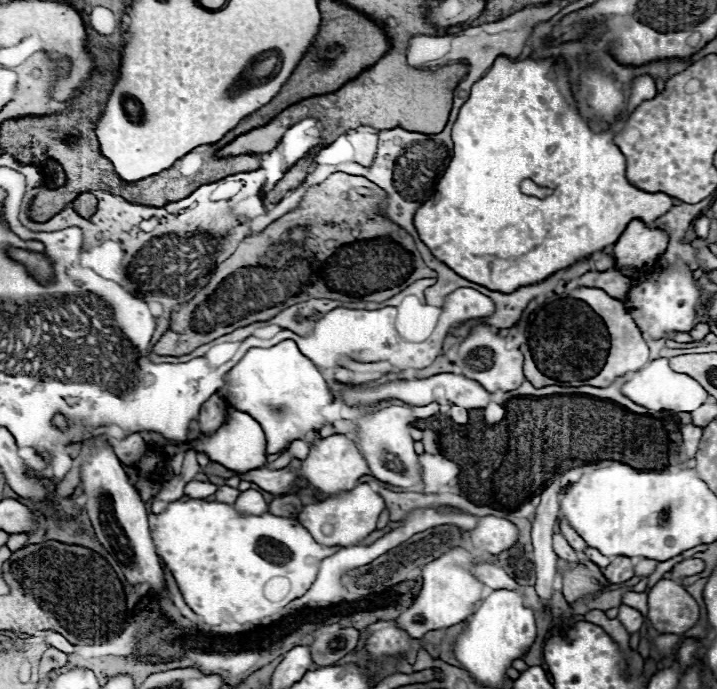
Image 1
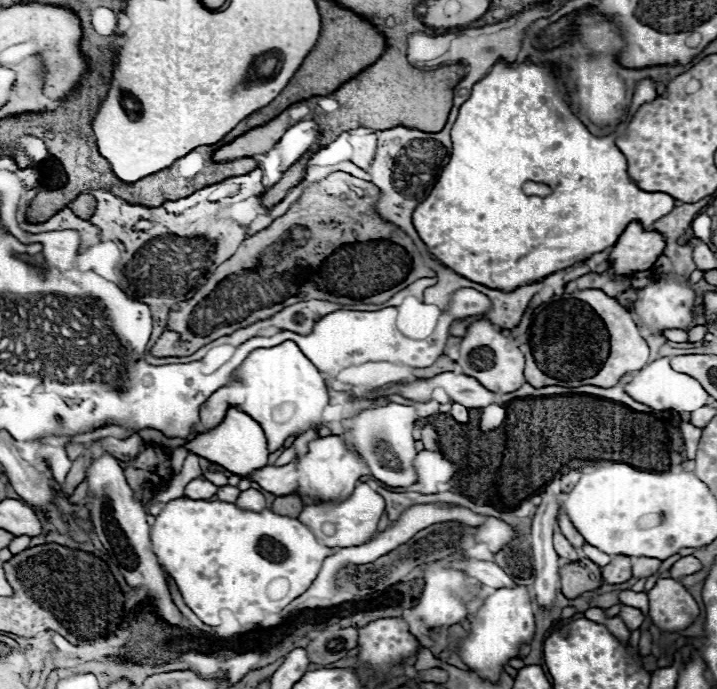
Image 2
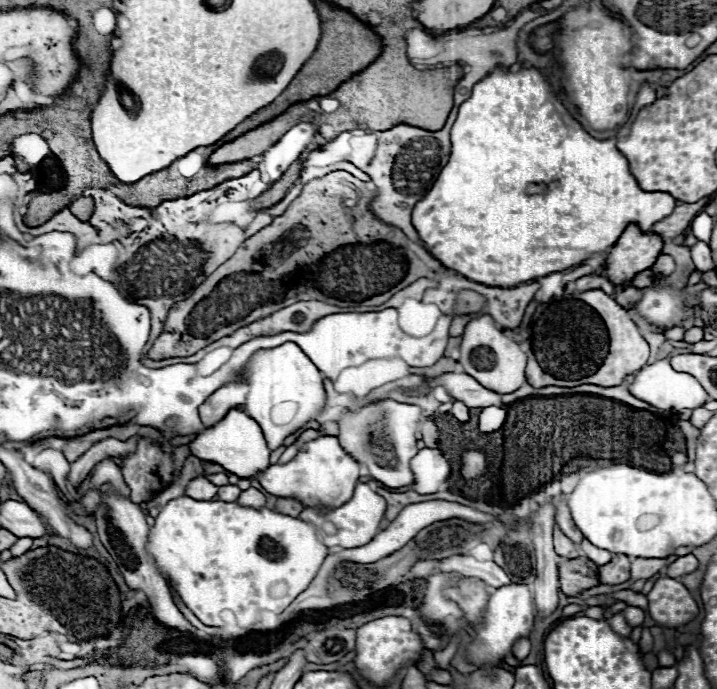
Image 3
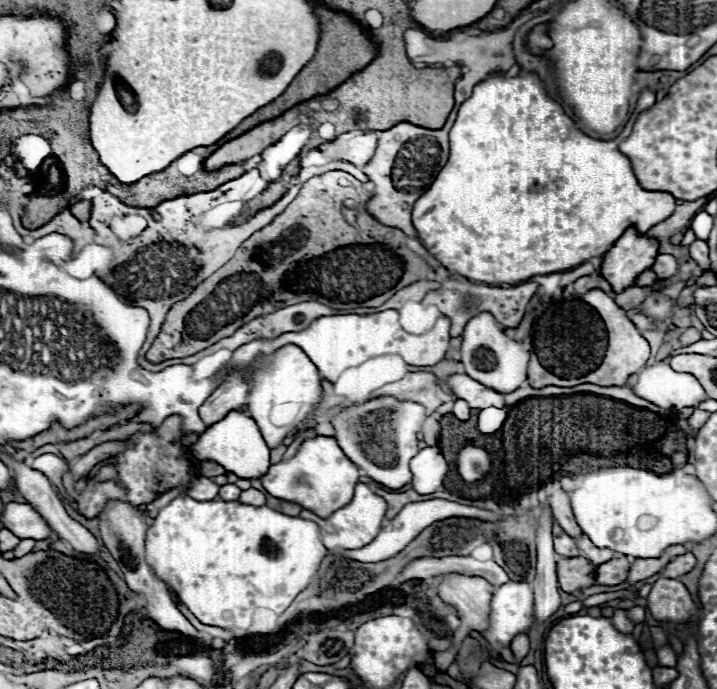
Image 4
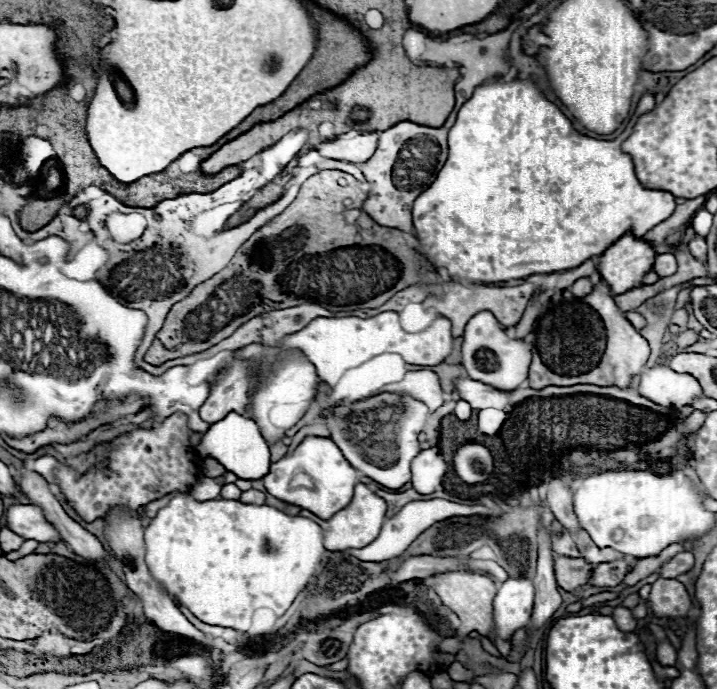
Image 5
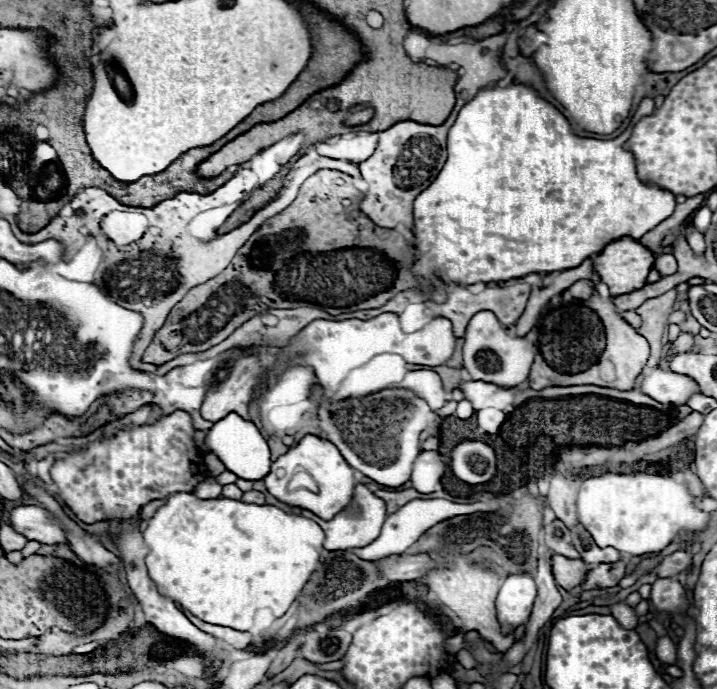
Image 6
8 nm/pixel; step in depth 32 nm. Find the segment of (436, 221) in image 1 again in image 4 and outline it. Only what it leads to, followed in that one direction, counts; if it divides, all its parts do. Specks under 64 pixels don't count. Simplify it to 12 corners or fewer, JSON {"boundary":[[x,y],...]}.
{"boundary":[[494,74],[414,202],[452,274],[516,284],[646,234],[676,198],[626,134]]}

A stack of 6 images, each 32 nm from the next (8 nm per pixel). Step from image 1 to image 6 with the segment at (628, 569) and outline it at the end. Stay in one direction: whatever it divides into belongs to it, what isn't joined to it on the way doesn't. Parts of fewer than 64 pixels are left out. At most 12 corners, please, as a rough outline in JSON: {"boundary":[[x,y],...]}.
{"boundary":[[598,564],[588,570],[582,590],[612,588],[624,578],[626,564]]}

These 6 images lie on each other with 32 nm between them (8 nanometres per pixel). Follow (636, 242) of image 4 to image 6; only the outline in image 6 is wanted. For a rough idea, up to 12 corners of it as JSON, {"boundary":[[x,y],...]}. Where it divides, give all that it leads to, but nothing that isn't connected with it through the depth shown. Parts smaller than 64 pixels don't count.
{"boundary":[[626,236],[594,256],[612,296],[642,288],[652,252]]}

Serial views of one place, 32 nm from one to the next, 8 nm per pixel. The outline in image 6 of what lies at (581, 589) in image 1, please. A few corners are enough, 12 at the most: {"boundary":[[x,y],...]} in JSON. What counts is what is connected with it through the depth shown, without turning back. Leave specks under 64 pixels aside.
{"boundary":[[550,556],[558,586],[570,590],[584,582],[588,564]]}

